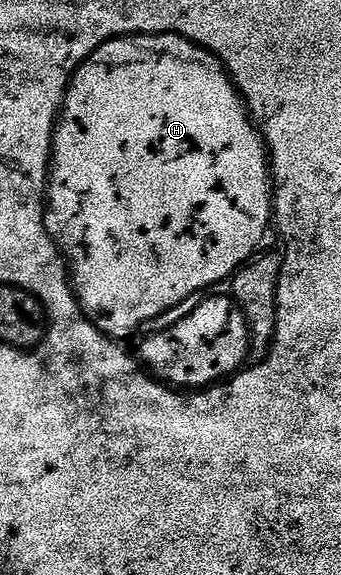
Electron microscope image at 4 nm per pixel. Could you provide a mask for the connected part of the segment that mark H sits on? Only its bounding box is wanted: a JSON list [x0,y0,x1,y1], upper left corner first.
[48,40,272,339]

